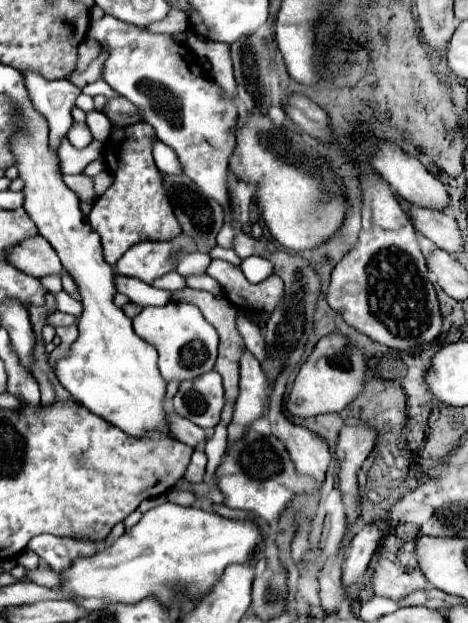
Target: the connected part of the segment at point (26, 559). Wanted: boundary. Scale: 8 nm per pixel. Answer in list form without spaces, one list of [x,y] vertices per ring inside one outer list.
[[[26,549],[18,557],[17,563],[26,567],[29,570],[35,569],[39,564],[39,556],[32,550]]]

